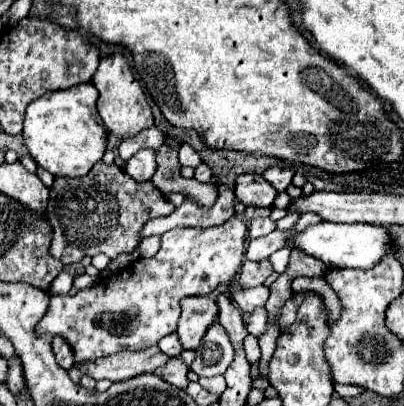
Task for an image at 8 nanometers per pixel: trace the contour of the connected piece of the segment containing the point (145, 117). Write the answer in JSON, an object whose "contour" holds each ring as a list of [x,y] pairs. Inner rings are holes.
{"contour":[[[122,54],[102,58],[96,74],[92,76],[92,84],[100,92],[98,114],[104,122],[104,126],[108,128],[108,132],[114,134],[116,138],[120,138],[120,140],[130,138],[132,134],[138,134],[140,130],[154,124],[154,116],[152,116],[150,106],[148,106],[148,100],[146,100],[140,84],[136,82],[136,78],[134,78],[134,74],[132,74],[132,70]]]}

